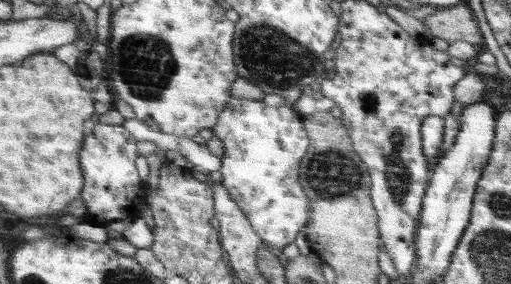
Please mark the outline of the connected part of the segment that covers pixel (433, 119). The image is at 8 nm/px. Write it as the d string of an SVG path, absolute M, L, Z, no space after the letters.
M430 115L423 118L421 124L421 145L422 152L427 158L428 172L433 174L434 168L442 157L440 145L442 144L444 135L444 119L438 115Z

